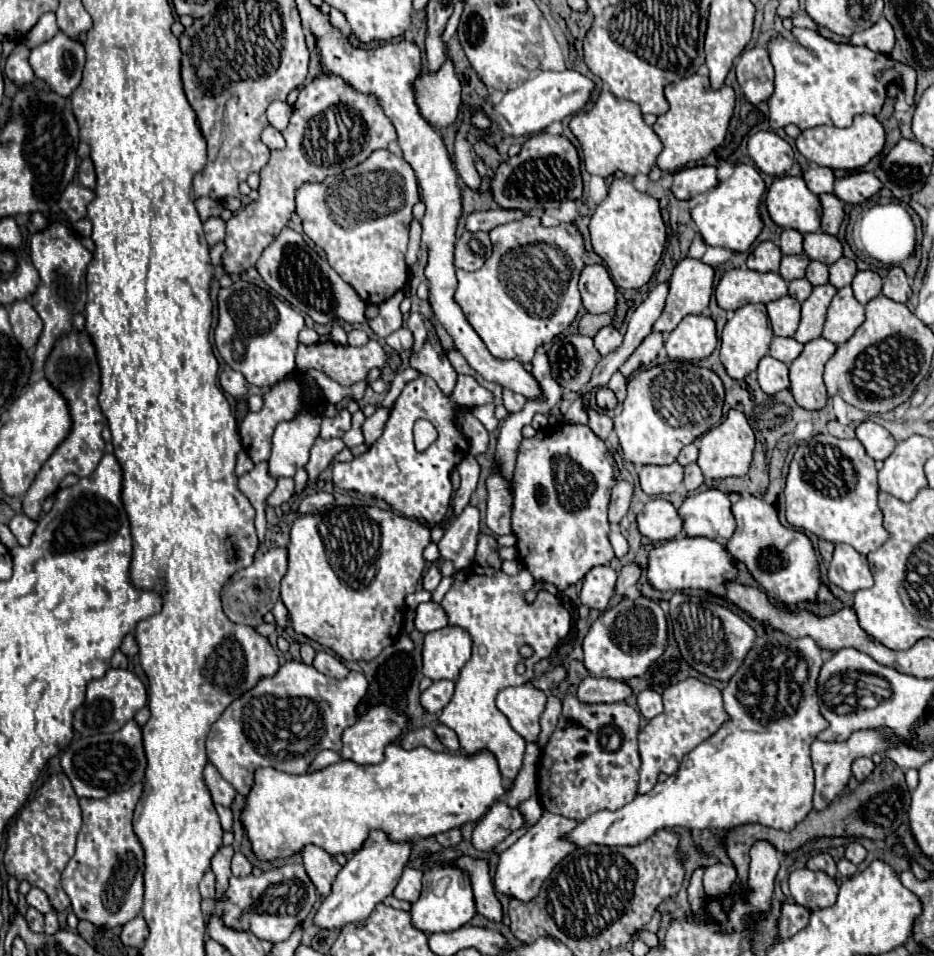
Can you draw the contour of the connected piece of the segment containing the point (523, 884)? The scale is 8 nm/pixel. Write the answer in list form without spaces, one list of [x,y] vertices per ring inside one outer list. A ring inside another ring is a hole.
[[[544,811],[542,817],[538,819],[536,825],[532,825],[512,847],[508,847],[498,861],[496,869],[496,879],[494,885],[498,891],[516,897],[520,901],[530,901],[536,897],[540,885],[546,881],[550,871],[568,855],[576,849],[572,841],[566,839],[568,831],[574,831],[580,825],[576,819],[566,819],[562,815],[554,815]]]

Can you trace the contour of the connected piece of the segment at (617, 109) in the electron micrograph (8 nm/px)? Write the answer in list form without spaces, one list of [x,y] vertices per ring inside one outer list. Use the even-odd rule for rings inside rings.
[[[602,91],[592,109],[574,115],[570,129],[582,145],[588,173],[600,177],[610,177],[616,171],[622,171],[626,175],[648,175],[656,165],[656,155],[660,155],[664,147],[654,129],[644,123],[640,107],[632,101],[612,95],[610,91]]]

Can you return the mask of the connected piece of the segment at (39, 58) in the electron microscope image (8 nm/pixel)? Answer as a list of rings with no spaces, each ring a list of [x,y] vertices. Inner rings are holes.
[[[58,31],[50,41],[30,51],[30,65],[34,75],[44,79],[52,91],[68,97],[82,79],[84,45]]]

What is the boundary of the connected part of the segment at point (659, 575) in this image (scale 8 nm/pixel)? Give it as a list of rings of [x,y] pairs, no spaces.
[[[682,535],[652,549],[648,561],[648,581],[652,581],[652,587],[660,591],[704,589],[716,593],[724,589],[724,583],[738,581],[738,567],[726,547],[716,539]]]

